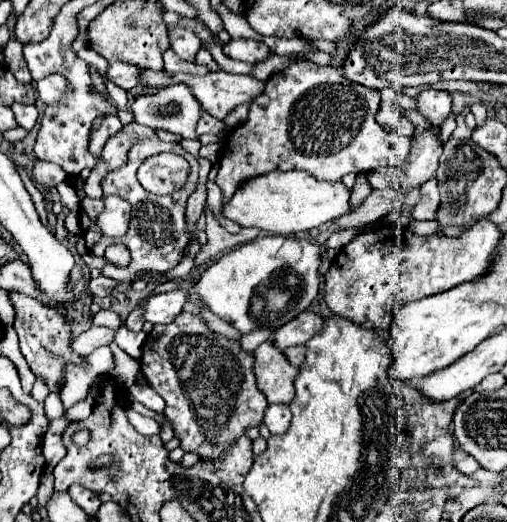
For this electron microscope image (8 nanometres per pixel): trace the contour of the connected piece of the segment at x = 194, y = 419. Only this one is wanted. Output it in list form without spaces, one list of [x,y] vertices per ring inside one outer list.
[[[184,311],[170,325],[154,325],[142,347],[140,369],[148,379],[150,387],[166,401],[168,407],[164,413],[176,425],[174,433],[180,439],[180,447],[184,451],[198,453],[202,459],[216,459],[228,445],[232,445],[234,439],[244,435],[246,427],[260,425],[260,421],[264,419],[264,409],[268,407],[268,401],[256,387],[252,363],[254,355],[244,353],[240,343],[228,341],[226,337],[214,333],[200,317]]]

